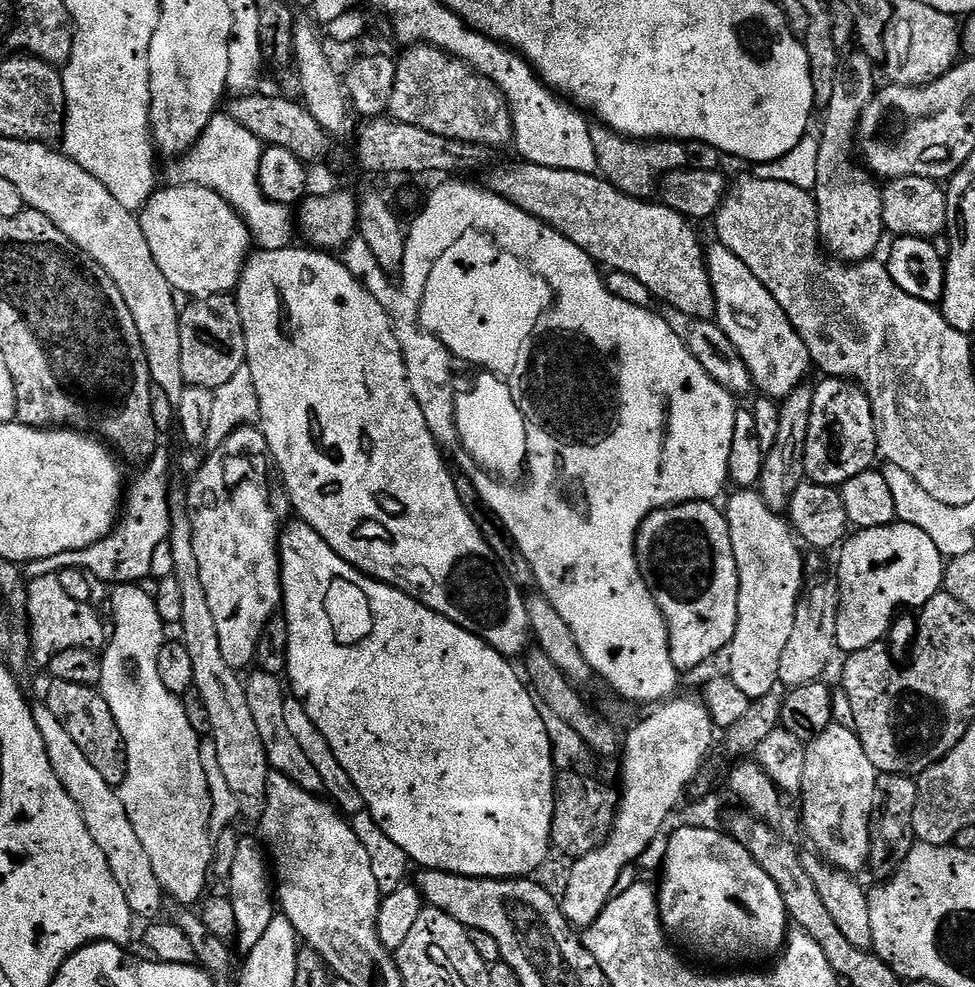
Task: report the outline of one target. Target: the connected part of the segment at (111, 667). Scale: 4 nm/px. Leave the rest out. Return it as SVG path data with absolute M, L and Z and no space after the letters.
M139 583L118 584L109 591L112 624L110 622L108 641L101 653L102 678L98 688L106 698L106 706L114 715L114 722L118 722L118 730L124 739L128 769L124 772L124 780L119 784L118 791L122 806L126 806L130 826L134 826L134 834L138 834L138 839L142 841L150 857L150 866L154 866L154 874L158 874L158 882L164 887L165 893L175 903L192 906L205 895L204 887L210 881L214 851L214 836L208 833L208 827L212 824L208 772L200 757L202 737L190 726L183 699L166 690L158 675L157 658L166 642L166 625L158 614L155 597L143 588Z

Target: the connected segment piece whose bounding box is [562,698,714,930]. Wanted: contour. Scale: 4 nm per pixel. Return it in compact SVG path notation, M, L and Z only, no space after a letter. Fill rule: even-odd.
M669 699L661 703L641 724L636 724L625 735L622 740L622 757L624 761L620 764L620 788L618 787L618 803L616 805L616 817L612 823L612 832L599 844L590 854L579 857L576 864L568 872L568 885L564 888L562 895L562 907L564 917L568 923L577 929L583 930L593 924L602 914L602 910L608 905L621 883L620 875L624 872L627 864L635 865L639 856L659 832L665 831L664 823L668 815L680 804L688 783L700 772L700 763L708 756L708 747L712 744L712 732L714 725L712 715L708 712L705 703L696 700Z

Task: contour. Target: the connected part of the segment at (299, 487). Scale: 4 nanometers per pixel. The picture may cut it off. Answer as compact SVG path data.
M289 246L282 250L265 252L253 251L245 260L240 281L234 289L234 299L242 314L242 330L246 338L246 367L254 378L254 390L258 390L258 427L264 433L275 467L276 464L280 467L280 476L284 479L284 488L288 491L288 500L292 503L293 510L300 515L297 517L303 523L309 524L346 563L352 564L374 580L381 580L383 584L391 584L392 587L407 592L439 616L446 617L458 627L487 642L495 652L501 652L509 658L523 657L530 644L528 615L524 605L525 593L505 574L504 568L496 561L494 550L490 550L486 538L480 533L478 526L474 526L474 518L466 514L462 498L458 498L456 476L448 469L448 464L444 461L445 453L430 430L428 417L420 409L416 395L408 385L404 355L392 320L386 318L385 305L379 300L381 297L368 291L356 280L343 259L336 257L335 260L332 257L335 255L311 246L296 247Z

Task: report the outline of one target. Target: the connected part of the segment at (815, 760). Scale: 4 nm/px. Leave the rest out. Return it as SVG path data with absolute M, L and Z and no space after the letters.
M833 724L805 747L802 786L798 799L804 803L802 828L821 860L849 874L865 871L870 850L870 818L874 806L877 771L866 758L855 731Z

